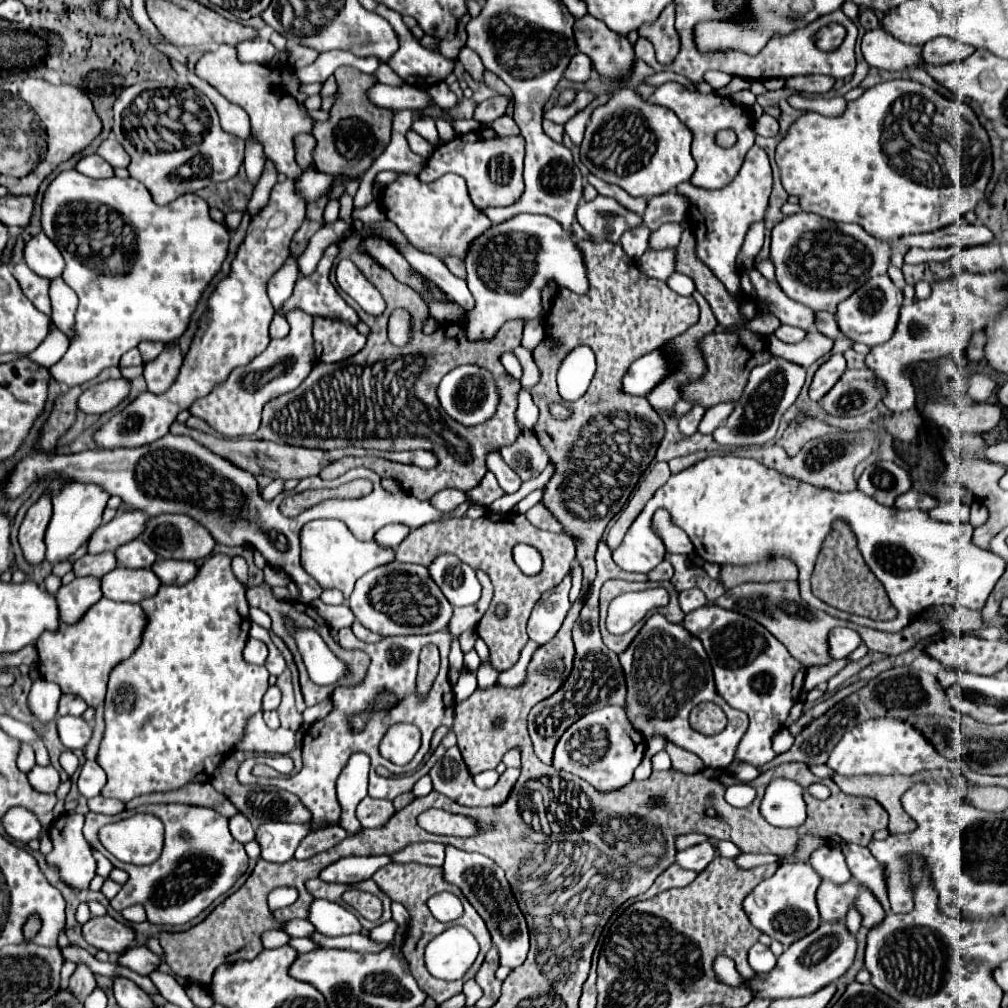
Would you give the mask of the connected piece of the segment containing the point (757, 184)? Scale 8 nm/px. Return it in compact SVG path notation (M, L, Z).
M753 145L747 155L745 161L737 173L737 177L725 187L725 189L701 189L687 183L681 183L677 187L679 193L683 193L685 197L689 197L691 207L689 207L689 217L691 217L691 225L695 229L695 239L697 239L697 255L699 259L703 259L703 263L707 263L707 267L711 267L711 271L723 281L723 285L727 287L727 291L733 297L741 295L741 285L739 285L739 269L735 265L735 257L745 241L745 235L751 227L751 223L761 221L767 209L767 201L771 195L771 165L767 159L767 153Z

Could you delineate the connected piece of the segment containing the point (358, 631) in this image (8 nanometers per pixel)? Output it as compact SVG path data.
M355 621L353 625L351 625L351 629L353 629L353 633L361 639L361 641L367 641L367 643L375 643L375 641L381 641L381 635L375 635L373 631L369 631L369 629L365 629L359 621Z

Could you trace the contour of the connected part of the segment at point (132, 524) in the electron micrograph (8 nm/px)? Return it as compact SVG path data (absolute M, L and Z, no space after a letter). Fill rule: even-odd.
M143 511L119 513L107 525L101 525L89 539L89 553L115 551L117 547L139 539L147 527L149 517Z

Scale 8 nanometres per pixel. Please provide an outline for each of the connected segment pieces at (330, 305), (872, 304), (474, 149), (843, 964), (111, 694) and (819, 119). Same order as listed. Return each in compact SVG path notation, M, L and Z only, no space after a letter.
M329 245L315 269L313 275L301 277L295 285L293 297L283 305L279 315L285 315L291 311L291 307L303 307L309 315L319 315L335 321L345 321L349 325L357 325L359 317L357 313L341 299L341 295L335 291L335 287L329 283L329 269L333 265L333 259L339 253L339 245Z
M877 275L877 277L869 279L863 287L859 287L849 299L845 299L843 303L839 303L839 307L837 307L839 329L849 339L859 341L859 343L867 343L871 347L879 345L879 343L885 343L895 333L901 303L903 303L903 295L893 285L893 281L889 279L889 275Z
M481 133L459 135L453 141L437 147L433 155L427 159L425 167L417 175L423 183L431 183L445 173L465 175L469 195L479 209L487 207L503 207L517 203L523 195L523 137L483 137Z
M823 921L811 935L795 941L789 949L777 959L777 965L771 973L759 973L751 981L751 989L755 991L755 997L805 997L813 995L815 991L823 989L825 985L833 983L841 975L847 973L847 969L853 965L857 951L855 935L851 935L845 927L845 921Z
M211 555L209 559L205 559L205 563L199 569L199 575L183 585L183 587L167 587L163 585L159 589L159 595L153 595L151 599L143 601L141 607L147 611L149 623L145 627L143 633L143 641L139 645L139 649L135 651L135 655L131 655L129 659L125 659L123 663L119 663L109 677L109 687L107 687L107 699L105 699L105 735L101 741L101 749L97 755L97 763L103 767L103 771L107 773L107 785L103 787L101 795L103 797L111 797L111 799L119 799L123 803L129 803L131 799L139 797L139 795L147 795L147 793L157 793L157 791L175 791L185 787L187 783L207 783L211 779L211 775L215 773L215 769L219 767L219 763L231 753L235 751L235 747L243 741L245 737L245 727L247 721L259 713L261 707L261 699L267 691L267 679L269 679L269 671L261 665L251 665L243 659L243 647L247 643L249 637L249 605L245 599L245 589L243 585L235 579L233 571L231 571L231 557L227 555Z
M891 79L849 101L841 117L803 113L779 141L775 161L789 195L801 199L801 209L833 221L857 223L875 239L891 241L899 235L927 233L947 227L983 199L993 173L991 141L975 111L965 101L945 99L937 91L911 79Z

